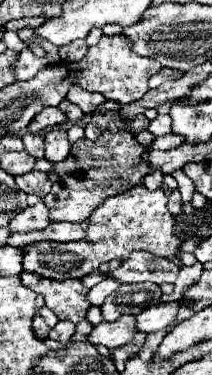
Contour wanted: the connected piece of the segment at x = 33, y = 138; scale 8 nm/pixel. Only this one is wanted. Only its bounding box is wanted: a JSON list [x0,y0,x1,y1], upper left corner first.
[22,134,44,158]

